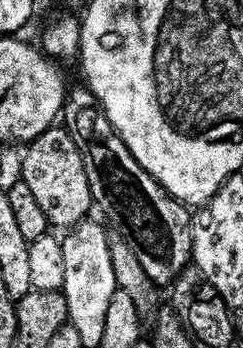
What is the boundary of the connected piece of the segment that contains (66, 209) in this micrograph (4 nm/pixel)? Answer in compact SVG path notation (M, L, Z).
M53 125L34 137L27 144L24 160L20 163L19 178L36 198L42 213L46 213L53 228L71 229L89 218L88 210L93 210L90 181L86 181L84 155L74 145L74 137L63 125Z

